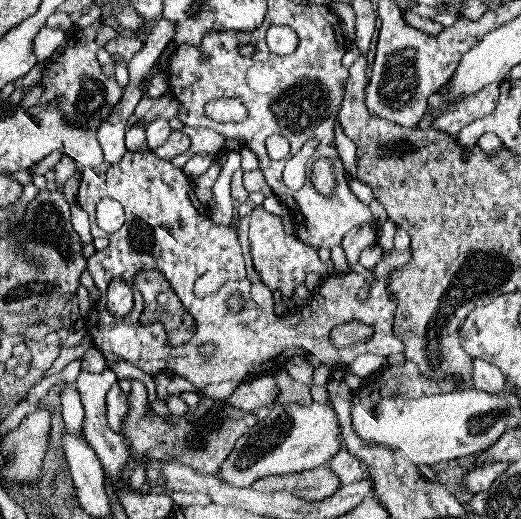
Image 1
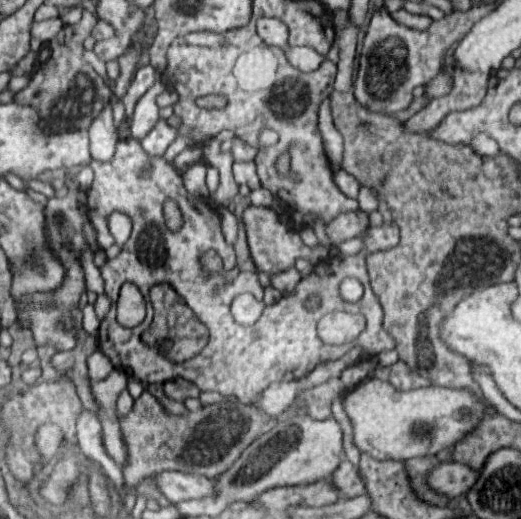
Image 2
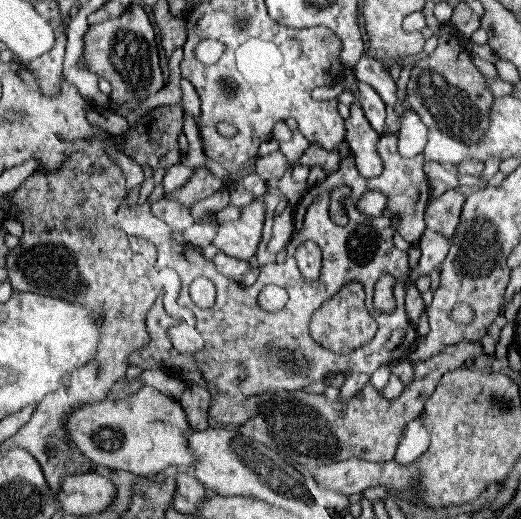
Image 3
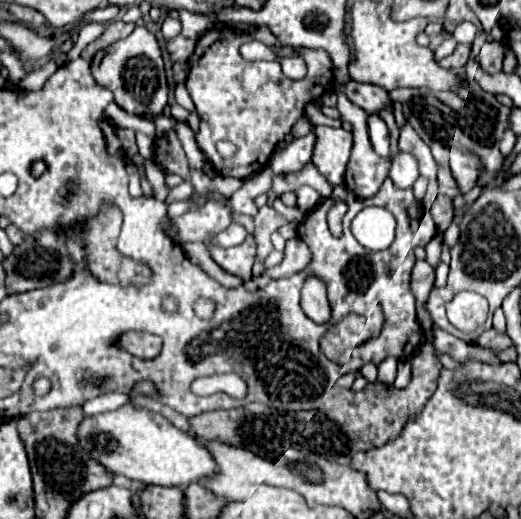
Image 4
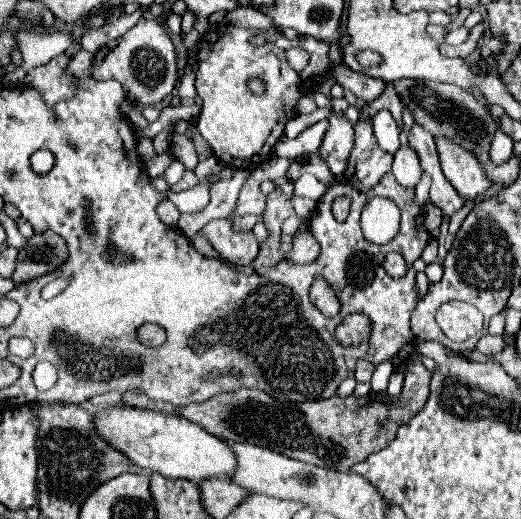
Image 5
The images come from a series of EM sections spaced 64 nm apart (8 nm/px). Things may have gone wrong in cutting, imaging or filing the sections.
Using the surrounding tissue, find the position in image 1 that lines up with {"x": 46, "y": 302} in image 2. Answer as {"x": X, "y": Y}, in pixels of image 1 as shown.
{"x": 36, "y": 293}

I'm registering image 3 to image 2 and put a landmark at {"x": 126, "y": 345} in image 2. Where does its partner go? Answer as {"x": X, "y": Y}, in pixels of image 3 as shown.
{"x": 388, "y": 337}

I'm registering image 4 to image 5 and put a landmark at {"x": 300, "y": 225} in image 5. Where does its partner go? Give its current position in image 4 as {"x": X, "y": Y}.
{"x": 295, "y": 235}

